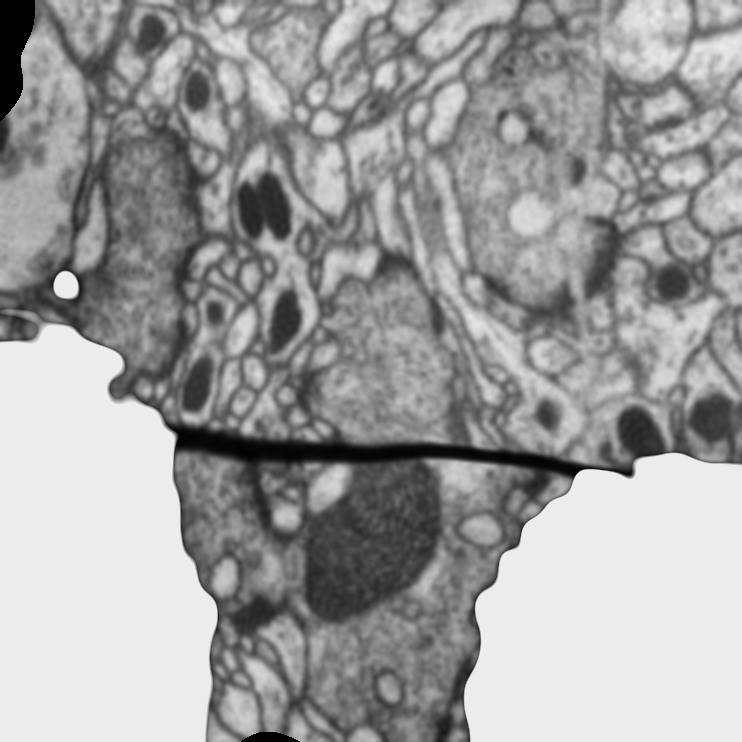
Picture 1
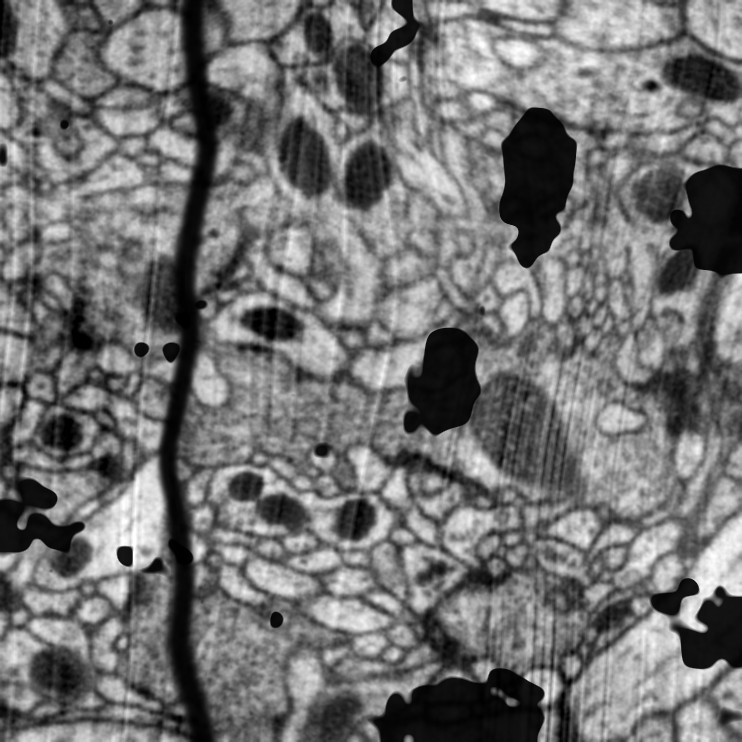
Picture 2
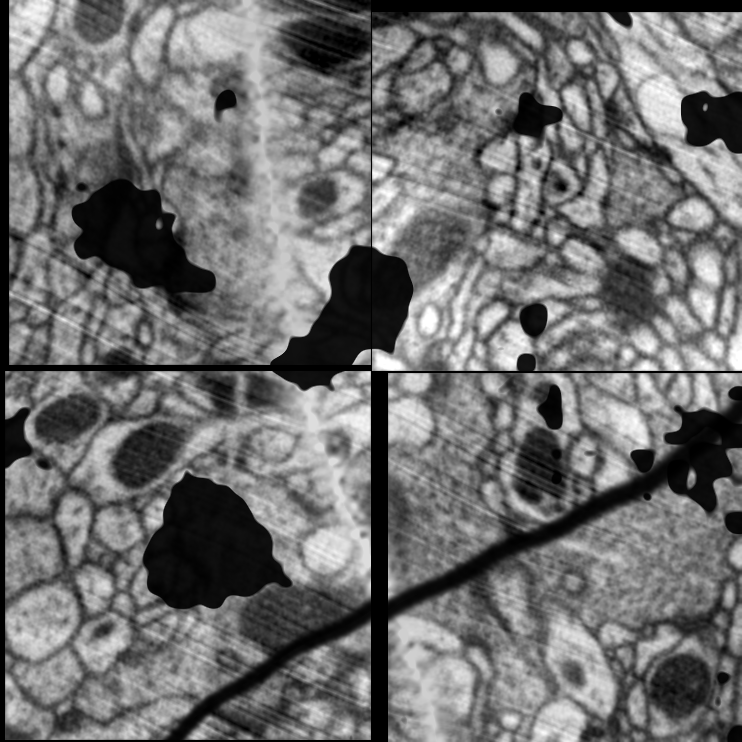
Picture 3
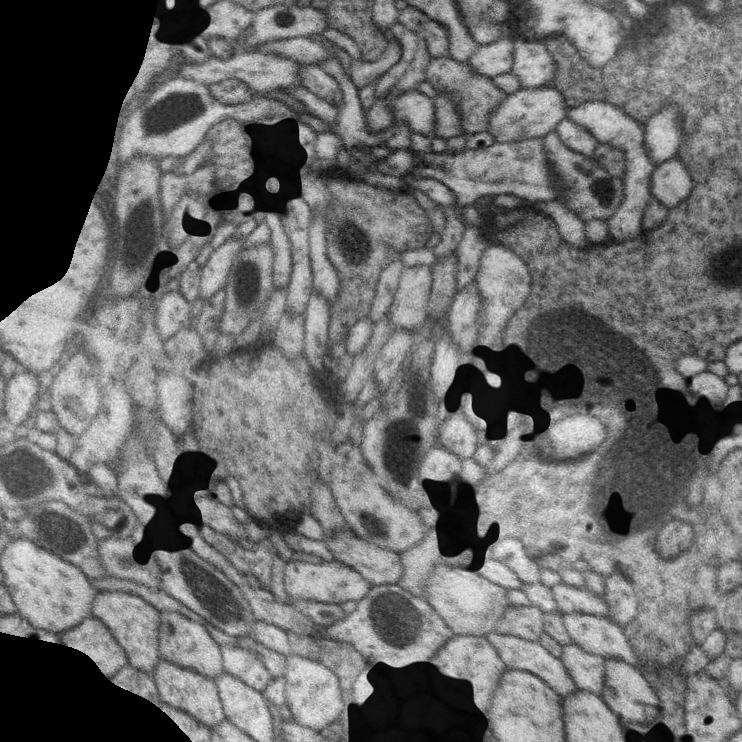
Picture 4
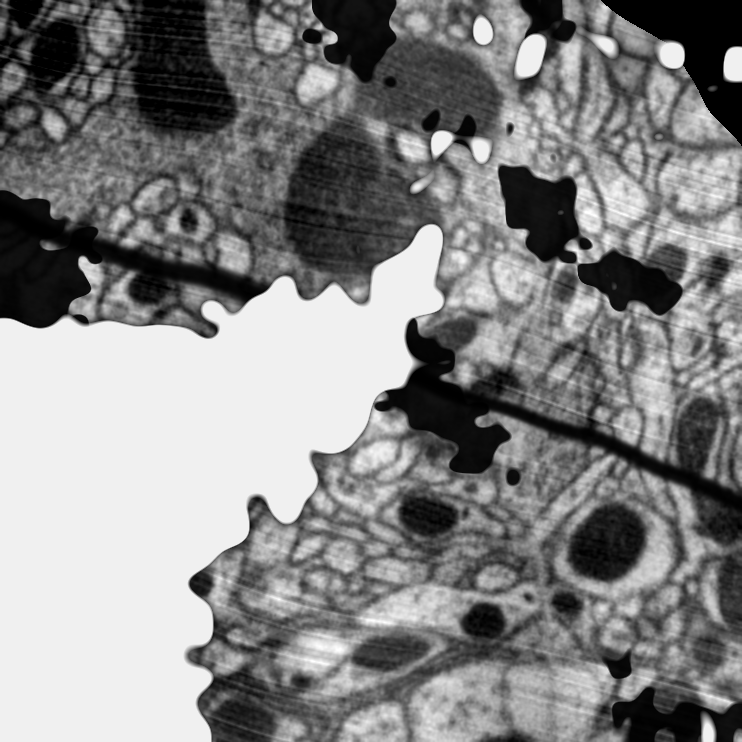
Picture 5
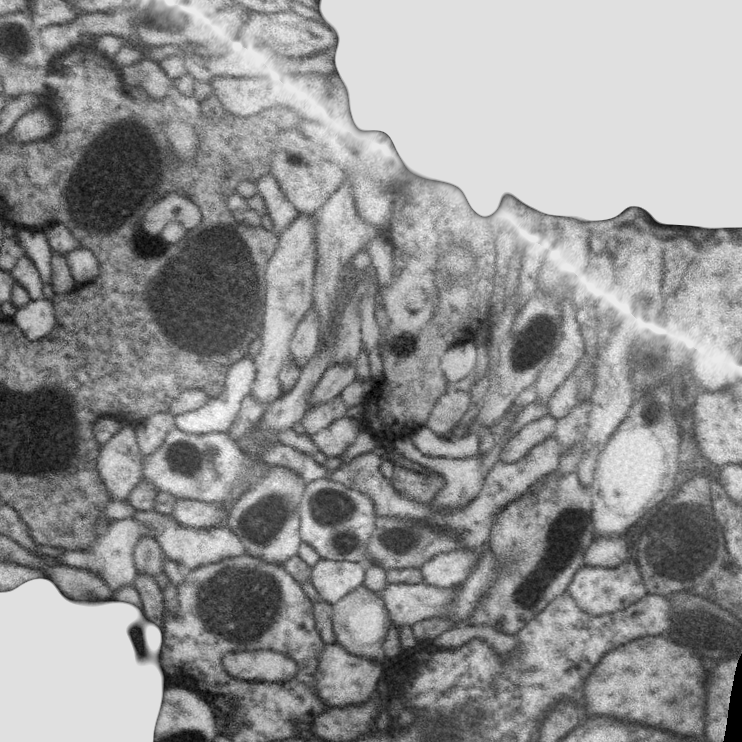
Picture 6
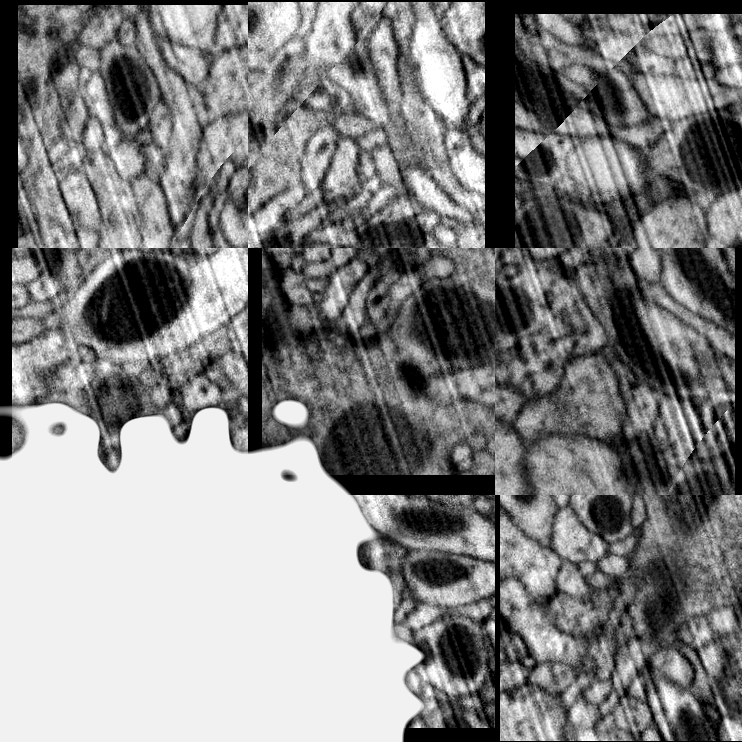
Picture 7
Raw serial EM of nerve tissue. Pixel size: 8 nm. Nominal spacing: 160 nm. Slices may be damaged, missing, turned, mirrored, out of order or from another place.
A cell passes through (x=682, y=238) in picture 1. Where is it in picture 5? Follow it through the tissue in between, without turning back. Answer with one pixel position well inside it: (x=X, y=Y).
(x=629, y=73)

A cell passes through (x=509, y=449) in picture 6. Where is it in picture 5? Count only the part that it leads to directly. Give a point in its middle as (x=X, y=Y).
(x=342, y=556)

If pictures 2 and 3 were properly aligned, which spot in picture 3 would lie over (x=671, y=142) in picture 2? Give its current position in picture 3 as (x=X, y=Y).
(x=150, y=68)

